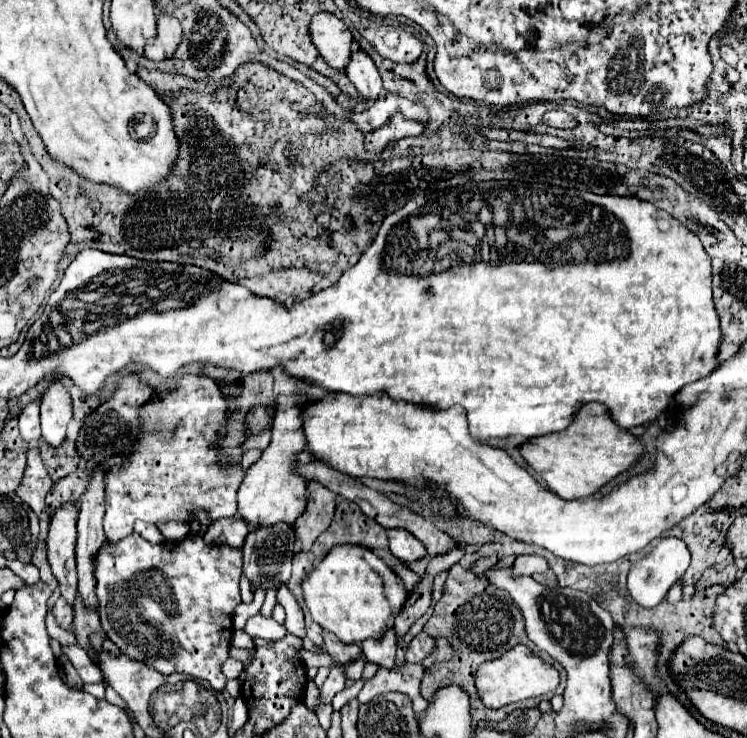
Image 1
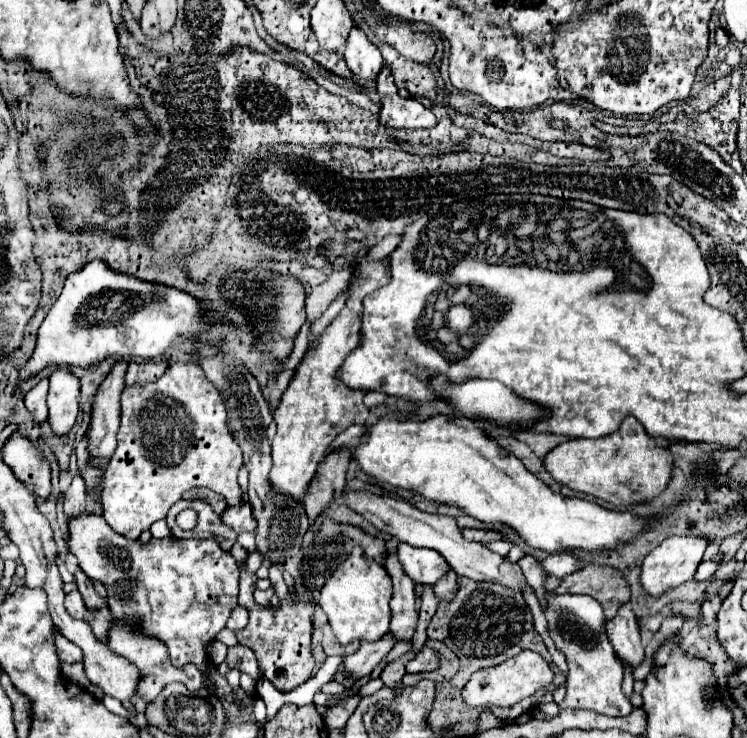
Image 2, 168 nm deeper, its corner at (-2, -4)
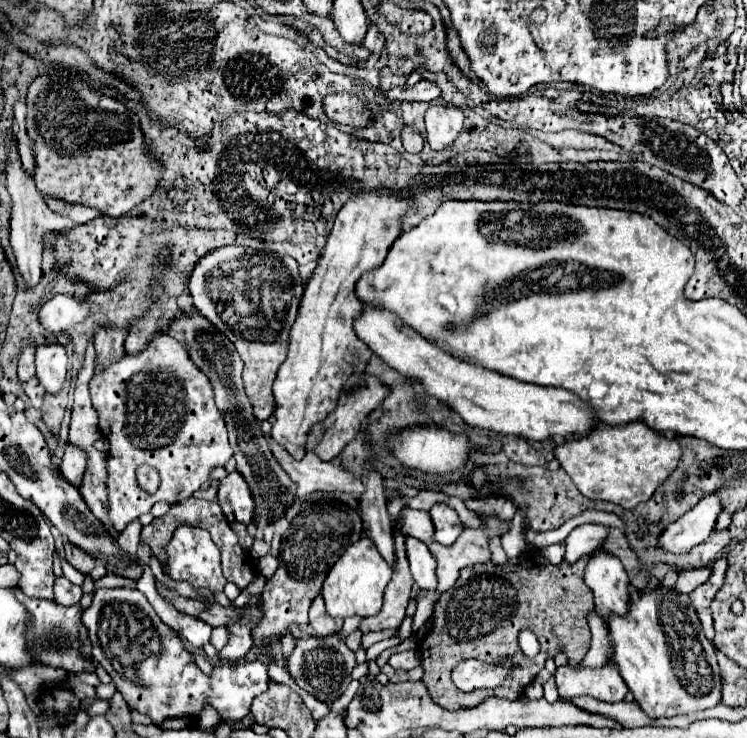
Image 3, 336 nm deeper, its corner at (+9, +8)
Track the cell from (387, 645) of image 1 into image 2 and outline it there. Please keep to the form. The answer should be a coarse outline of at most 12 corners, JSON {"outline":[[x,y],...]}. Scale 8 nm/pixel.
{"outline":[[394,552],[384,568],[394,582],[390,632],[410,642],[418,608],[414,580]]}

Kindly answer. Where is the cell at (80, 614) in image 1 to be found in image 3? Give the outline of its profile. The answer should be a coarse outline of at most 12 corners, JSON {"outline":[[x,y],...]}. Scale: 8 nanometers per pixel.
{"outline":[[65,542],[65,558],[73,568],[89,574],[93,556]]}

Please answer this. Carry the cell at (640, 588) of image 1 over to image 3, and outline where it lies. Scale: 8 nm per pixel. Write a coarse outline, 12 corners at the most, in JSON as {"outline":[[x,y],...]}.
{"outline":[[701,498],[659,538],[677,556],[709,538],[723,506]]}

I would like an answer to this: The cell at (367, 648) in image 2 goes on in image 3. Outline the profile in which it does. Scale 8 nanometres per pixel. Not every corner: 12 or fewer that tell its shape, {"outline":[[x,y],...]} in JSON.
{"outline":[[395,534],[397,556],[385,602],[363,620],[363,632],[397,628],[405,618],[413,576],[405,556],[407,536]]}

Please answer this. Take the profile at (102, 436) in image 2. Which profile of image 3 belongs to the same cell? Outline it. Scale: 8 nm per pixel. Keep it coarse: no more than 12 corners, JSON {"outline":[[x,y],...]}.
{"outline":[[99,326],[95,334],[97,370],[123,356],[129,330]]}

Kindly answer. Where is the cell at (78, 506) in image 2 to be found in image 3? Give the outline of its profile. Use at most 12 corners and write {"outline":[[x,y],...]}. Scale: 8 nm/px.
{"outline":[[69,444],[59,470],[73,486],[79,486],[85,450]]}

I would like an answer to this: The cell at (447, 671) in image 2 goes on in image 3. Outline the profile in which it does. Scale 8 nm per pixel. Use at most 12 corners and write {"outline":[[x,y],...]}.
{"outline":[[389,664],[381,668],[391,682],[419,680],[423,670],[395,670]]}

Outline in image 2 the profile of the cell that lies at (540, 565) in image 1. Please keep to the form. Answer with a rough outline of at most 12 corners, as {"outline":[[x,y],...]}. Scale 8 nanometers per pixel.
{"outline":[[568,552],[540,560],[548,576],[566,576],[580,570]]}

